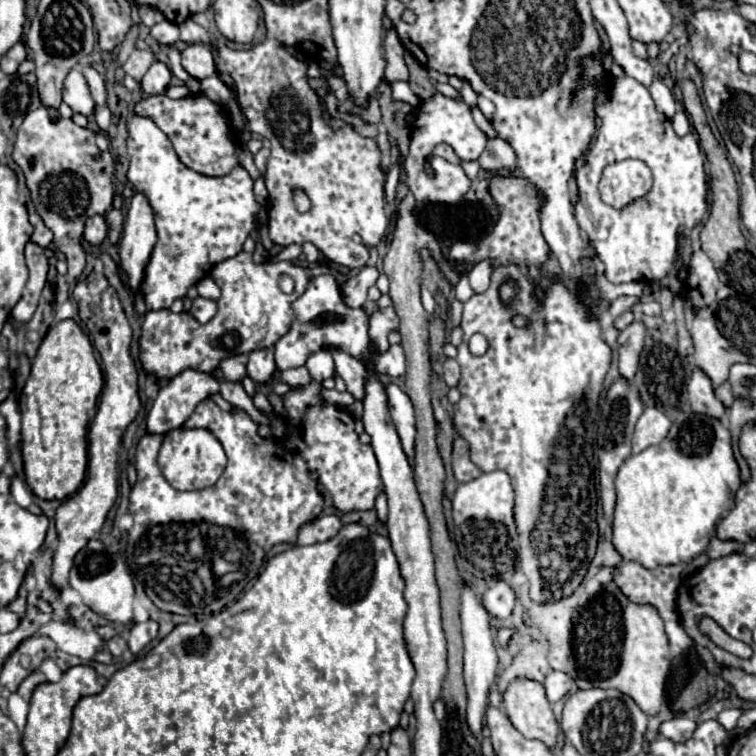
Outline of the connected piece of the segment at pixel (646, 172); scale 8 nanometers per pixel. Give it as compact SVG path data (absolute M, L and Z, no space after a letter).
M625 159L605 167L599 181L599 193L607 205L623 209L629 203L645 197L651 185L651 169L643 161Z

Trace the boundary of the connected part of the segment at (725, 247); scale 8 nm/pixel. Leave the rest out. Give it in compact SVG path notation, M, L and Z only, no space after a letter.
M683 79L679 83L681 91L683 91L683 105L685 105L685 111L687 115L691 117L693 121L693 127L695 131L699 133L699 141L701 141L701 147L709 159L709 187L711 187L711 211L709 211L709 219L707 223L703 225L703 231L699 235L701 239L701 249L713 259L715 267L723 271L727 259L729 259L729 253L733 251L739 251L739 249L745 249L747 247L747 241L739 229L739 193L737 193L737 181L735 181L735 175L733 175L733 169L731 169L731 163L727 161L723 149L719 149L719 143L717 139L713 137L711 133L711 127L707 125L707 117L705 117L705 111L703 111L703 105L701 105L701 99L697 95L697 87L693 85L691 79Z

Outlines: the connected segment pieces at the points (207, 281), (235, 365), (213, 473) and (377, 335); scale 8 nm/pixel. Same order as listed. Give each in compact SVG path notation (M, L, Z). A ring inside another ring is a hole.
M205 277L205 279L201 279L199 283L197 283L197 291L199 291L199 295L201 297L205 297L205 299L219 299L219 287L215 285L215 281L211 279L211 277Z
M233 355L225 357L219 367L227 381L241 381L245 377L245 365L247 365L247 355Z
M173 429L165 435L163 447L159 451L159 467L169 485L173 485L179 491L197 491L211 487L225 471L225 465L227 457L223 447L217 441L217 437L207 429Z
M393 307L389 309L379 309L377 313L371 315L369 319L369 337L373 341L373 347L377 353L385 353L385 335L389 335L389 331L399 327L399 319L393 311Z

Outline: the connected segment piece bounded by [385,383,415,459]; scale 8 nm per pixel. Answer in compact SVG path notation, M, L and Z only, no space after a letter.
M385 383L385 395L391 419L401 437L403 449L409 459L413 459L413 439L415 439L415 415L409 395L397 383Z

